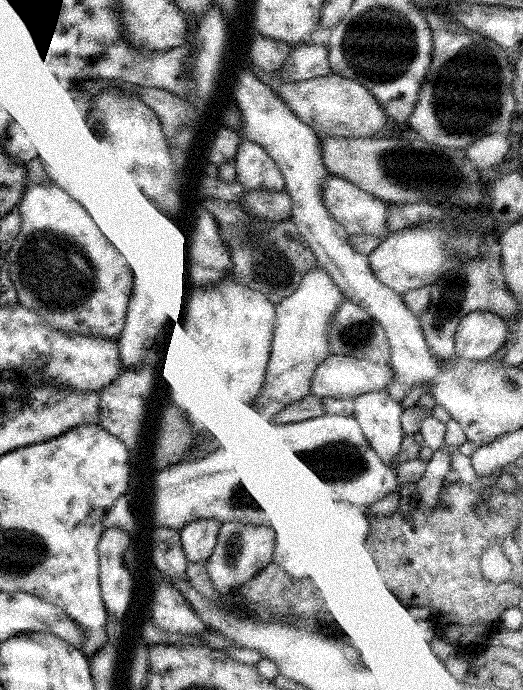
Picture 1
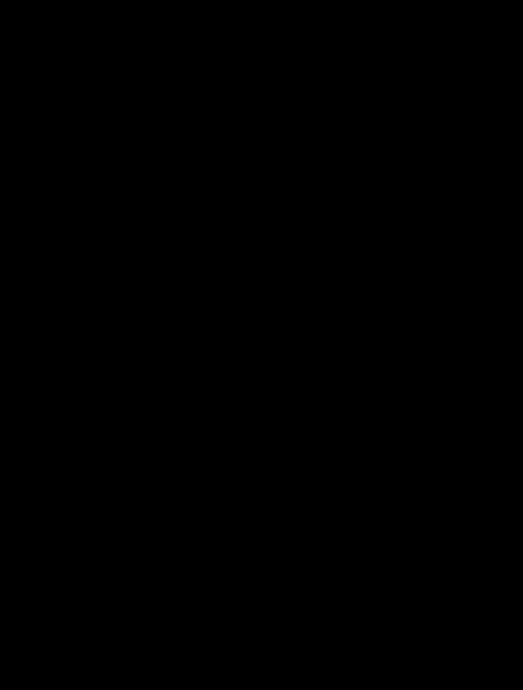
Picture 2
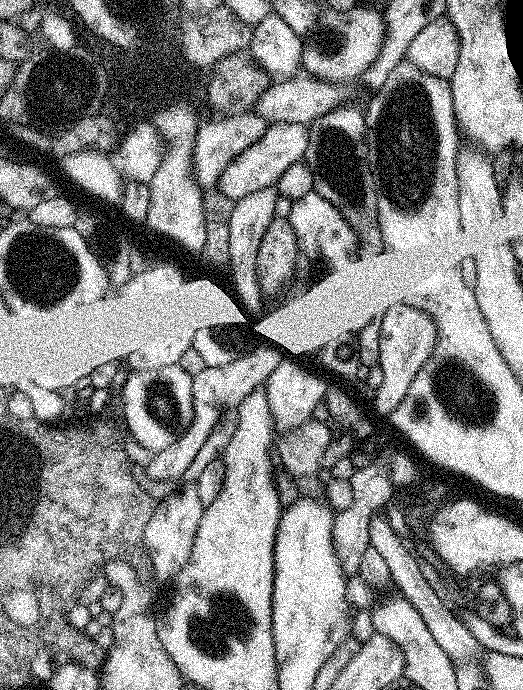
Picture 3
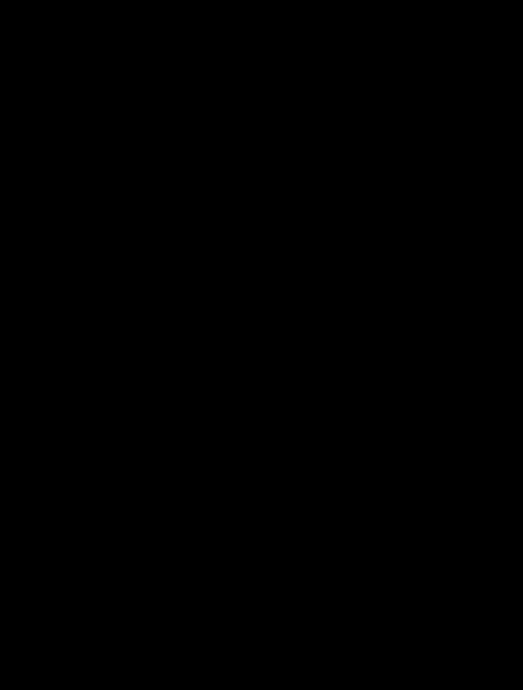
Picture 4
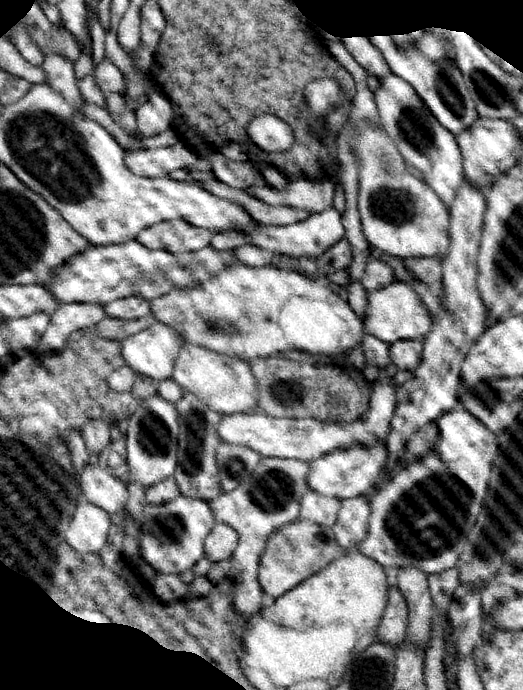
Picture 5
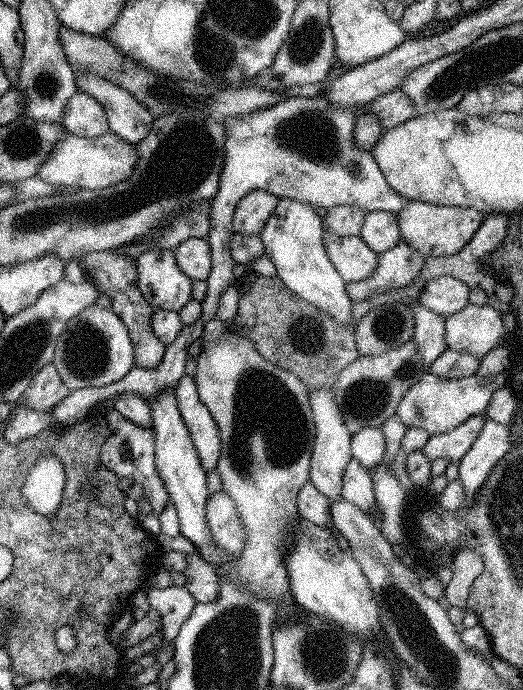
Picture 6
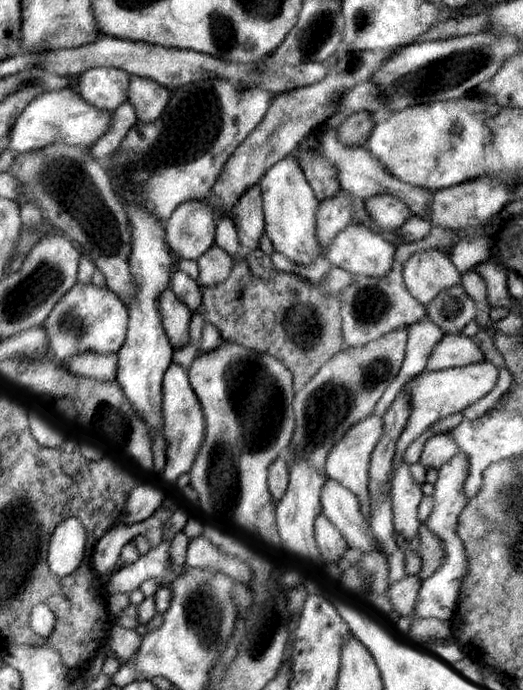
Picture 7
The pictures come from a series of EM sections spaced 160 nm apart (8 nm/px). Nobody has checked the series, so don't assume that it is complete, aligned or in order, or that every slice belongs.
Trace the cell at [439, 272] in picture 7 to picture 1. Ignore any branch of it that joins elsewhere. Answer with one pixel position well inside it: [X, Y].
[479, 335]

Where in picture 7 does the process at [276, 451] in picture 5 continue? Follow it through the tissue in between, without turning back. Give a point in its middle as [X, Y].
[290, 212]

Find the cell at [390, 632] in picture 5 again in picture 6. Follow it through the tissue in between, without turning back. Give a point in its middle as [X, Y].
[393, 109]

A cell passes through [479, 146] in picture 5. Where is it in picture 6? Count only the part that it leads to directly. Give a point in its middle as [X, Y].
[9, 288]

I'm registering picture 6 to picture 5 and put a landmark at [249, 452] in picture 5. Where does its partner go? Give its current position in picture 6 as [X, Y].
[369, 327]

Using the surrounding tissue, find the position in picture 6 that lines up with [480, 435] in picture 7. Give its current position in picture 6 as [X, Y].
[495, 439]

